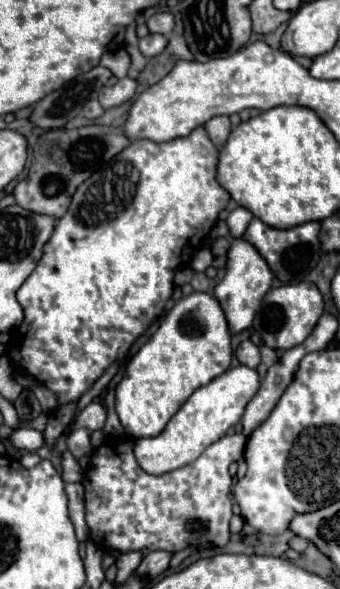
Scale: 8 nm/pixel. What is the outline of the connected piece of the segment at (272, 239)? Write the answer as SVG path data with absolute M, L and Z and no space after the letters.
M253 218L251 224L247 226L243 238L253 244L257 248L257 252L265 258L265 262L269 264L271 272L283 282L283 284L293 284L293 282L301 282L321 260L323 252L319 250L319 222L307 222L289 230L277 230L277 228L269 228L267 224L263 224L261 220Z

